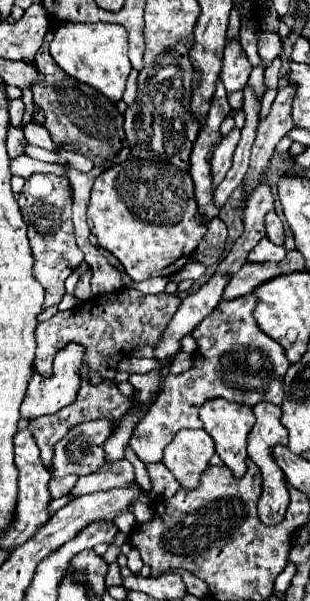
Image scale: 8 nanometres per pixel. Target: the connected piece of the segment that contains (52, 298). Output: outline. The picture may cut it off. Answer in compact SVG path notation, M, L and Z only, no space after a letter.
M32 174L26 180L24 190L20 192L18 204L22 218L28 226L28 240L34 252L34 276L46 290L44 308L56 306L66 294L64 280L74 272L74 266L78 266L84 260L74 240L70 184L66 178L58 178L54 174Z

